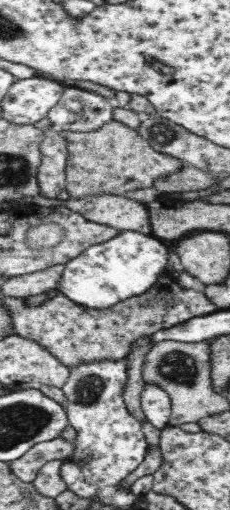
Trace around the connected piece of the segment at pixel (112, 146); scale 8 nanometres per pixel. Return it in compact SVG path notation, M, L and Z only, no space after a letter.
M112 120L89 133L62 131L59 135L67 140L66 190L73 199L89 194L124 195L127 191L153 187L157 178L183 169L183 162L154 151L137 130L119 121Z

